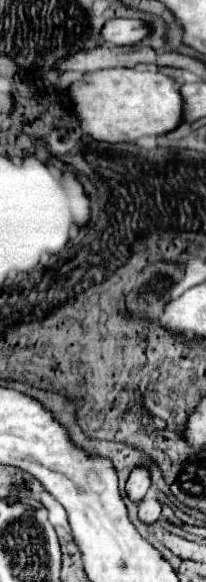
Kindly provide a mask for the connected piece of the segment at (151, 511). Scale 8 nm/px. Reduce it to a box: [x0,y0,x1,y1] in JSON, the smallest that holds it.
[139,498,161,522]

